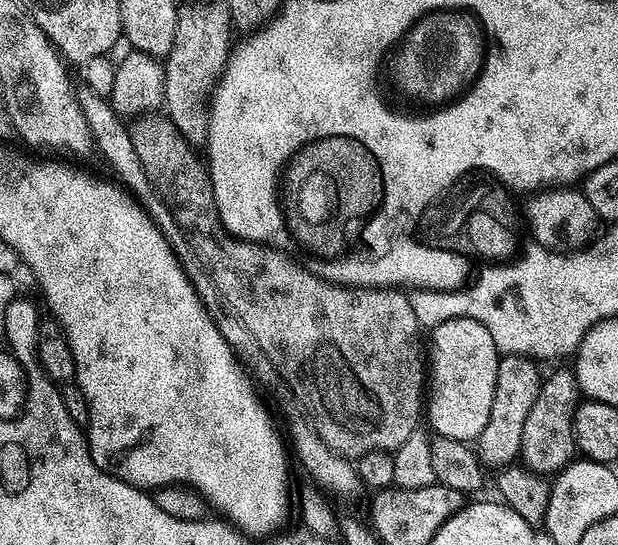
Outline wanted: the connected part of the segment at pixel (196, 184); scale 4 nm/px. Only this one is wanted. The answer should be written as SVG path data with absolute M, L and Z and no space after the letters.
M145 114L131 121L130 131L134 142L134 154L138 154L138 162L142 162L142 170L146 170L146 178L150 180L154 190L171 210L174 222L178 224L182 234L188 239L193 254L198 258L198 262L202 262L206 274L210 274L218 294L229 304L229 310L238 318L242 318L243 325L254 334L259 345L265 350L267 358L270 358L278 374L288 385L289 393L293 397L297 396L304 403L304 408L309 413L304 412L310 417L312 427L321 436L322 441L326 442L326 446L330 446L338 455L347 458L359 458L370 451L391 453L398 446L402 446L402 442L406 442L406 438L410 438L410 434L414 434L421 427L422 413L426 408L426 344L425 341L420 341L422 329L418 318L414 318L414 310L410 306L408 296L403 291L394 288L354 288L331 284L328 280L307 272L303 263L289 253L279 252L277 248L270 248L263 244L253 244L251 240L239 240L235 234L228 231L228 225L222 222L218 214L218 206L214 202L212 176L208 173L207 163L202 159L201 153L199 156L196 153L199 151L188 143L187 138L178 130L178 126L174 126L174 122L169 120L167 115Z

